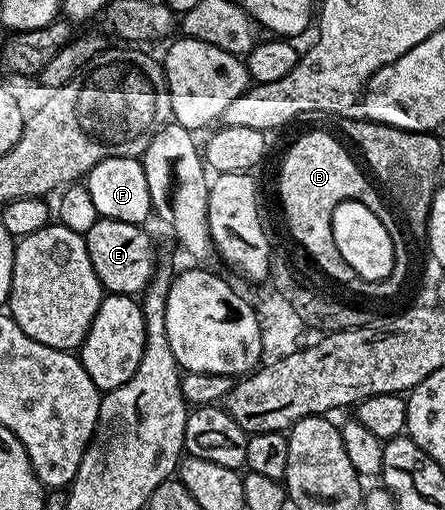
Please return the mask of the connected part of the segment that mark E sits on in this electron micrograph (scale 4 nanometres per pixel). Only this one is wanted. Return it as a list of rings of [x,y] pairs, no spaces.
[[[99,218],[90,226],[88,232],[83,233],[94,274],[98,274],[105,293],[135,297],[147,288],[148,281],[157,270],[158,261],[156,244],[146,229],[147,227],[139,224]]]

